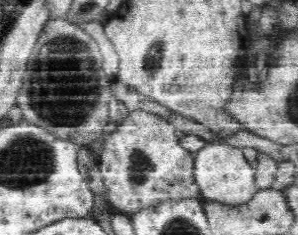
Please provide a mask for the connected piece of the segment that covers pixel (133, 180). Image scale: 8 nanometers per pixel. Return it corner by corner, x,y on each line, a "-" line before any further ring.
143,108
129,110
97,148
106,202
131,215
138,207
155,205
162,199
199,198
200,185
194,177
196,153
182,147
181,137
182,134
160,114

